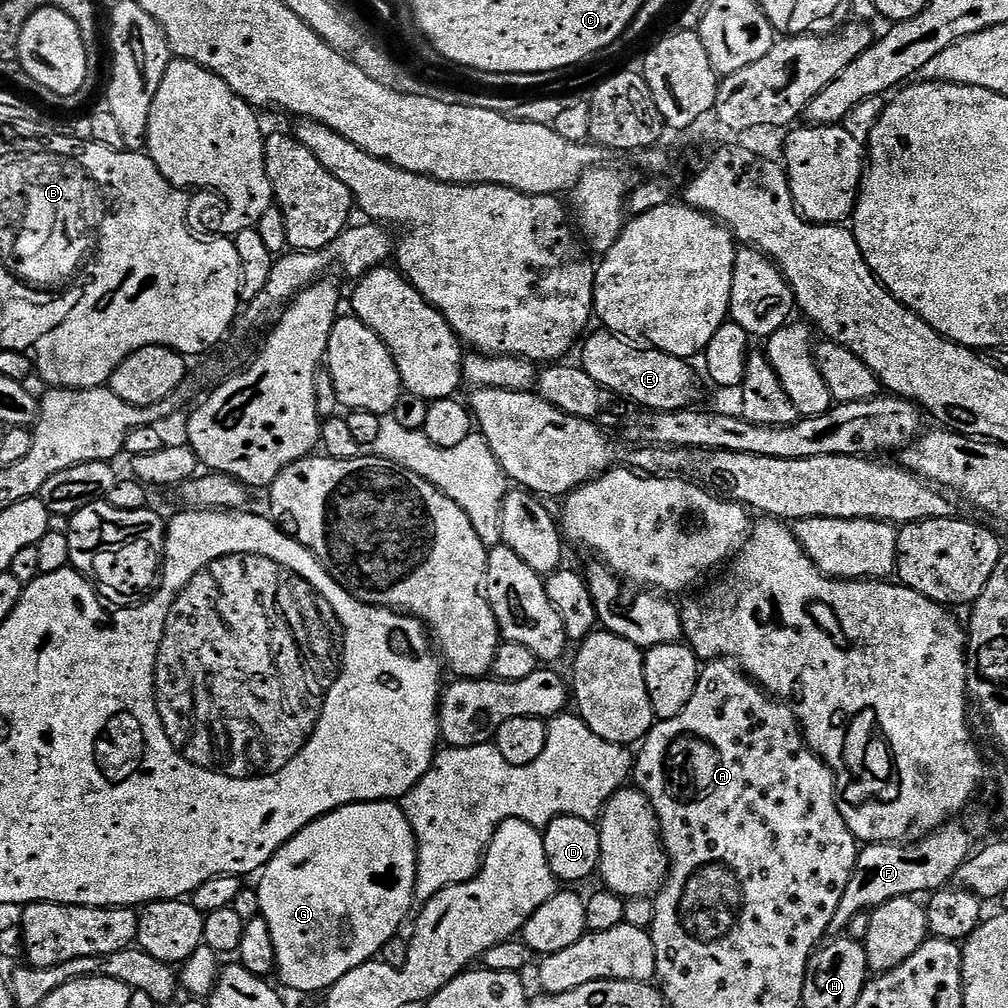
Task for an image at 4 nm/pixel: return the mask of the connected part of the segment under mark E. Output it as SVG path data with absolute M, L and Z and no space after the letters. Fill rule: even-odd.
M599 330L592 337L589 335L579 349L579 363L606 390L615 392L625 401L633 400L644 410L669 412L687 408L693 403L696 392L696 376L692 373L691 363L677 356L659 352L656 348L633 346L625 342L615 332Z

